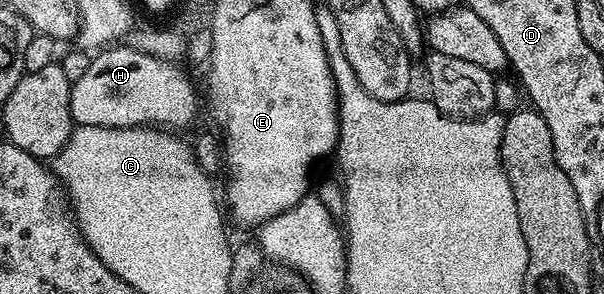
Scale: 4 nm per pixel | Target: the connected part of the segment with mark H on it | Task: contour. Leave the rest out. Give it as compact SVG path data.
M121 43L100 50L90 60L87 72L72 82L69 106L74 122L78 126L112 129L156 127L162 131L181 131L177 129L187 128L197 117L197 93L192 79L177 63L126 45Z

